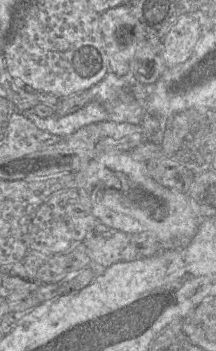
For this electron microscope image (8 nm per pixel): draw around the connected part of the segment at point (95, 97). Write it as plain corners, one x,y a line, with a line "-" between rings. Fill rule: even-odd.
109,71
100,82
88,90
90,101
96,101
104,107
108,120
140,124
146,110
143,103
132,93
132,86
136,83
139,82
129,73
120,77

